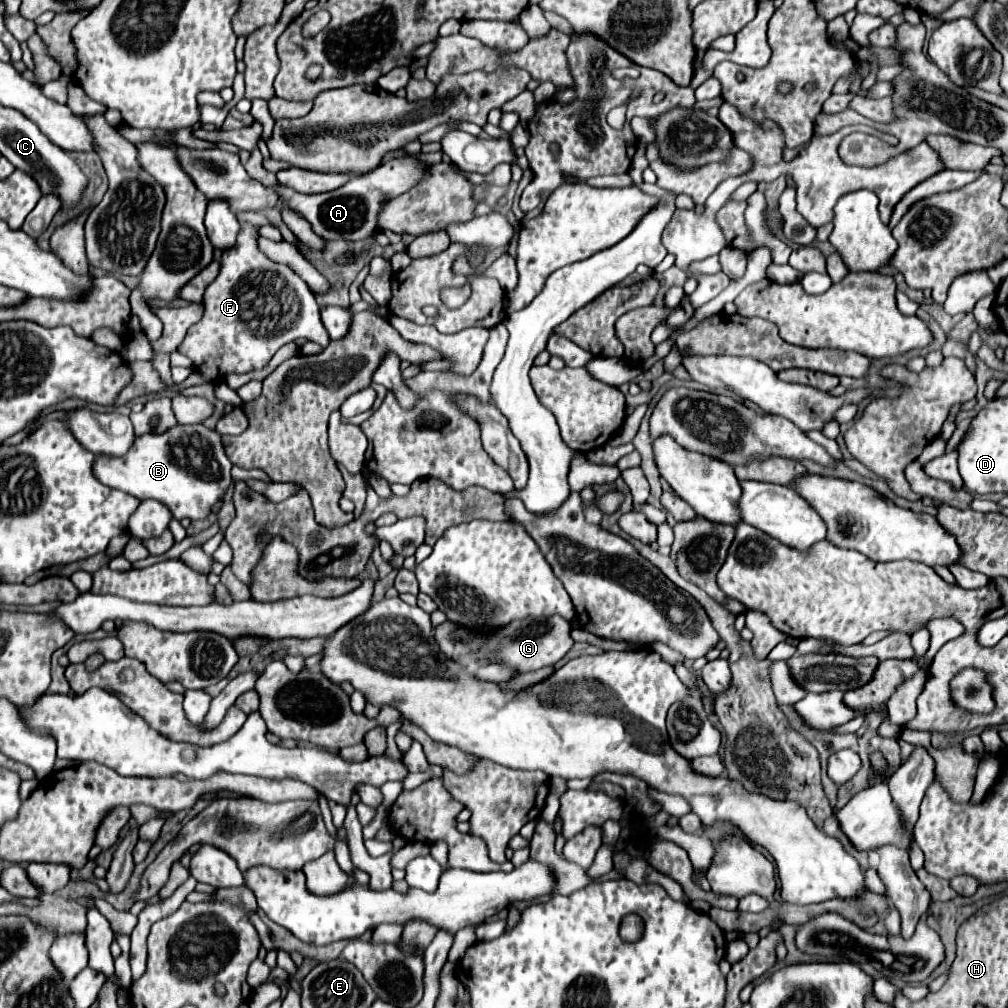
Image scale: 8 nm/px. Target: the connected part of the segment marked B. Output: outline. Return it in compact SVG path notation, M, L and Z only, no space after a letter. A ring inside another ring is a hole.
M176 425L162 435L140 435L134 441L134 447L124 457L98 457L94 463L94 475L108 487L134 495L136 499L156 499L164 503L176 519L204 521L210 517L212 507L224 497L228 487L232 485L230 477L232 463L224 453L220 435L210 431L204 425Z

